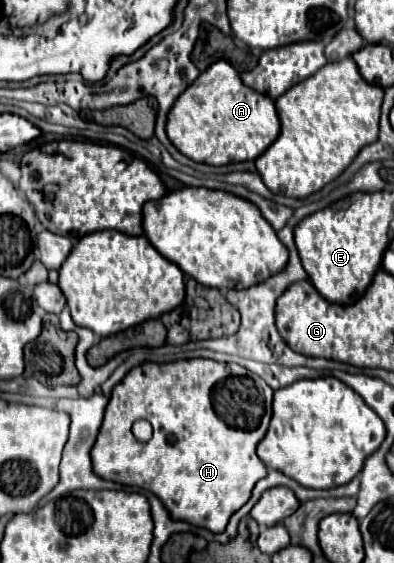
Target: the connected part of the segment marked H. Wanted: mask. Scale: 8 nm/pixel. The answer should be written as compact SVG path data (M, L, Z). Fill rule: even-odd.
M212 359L176 363L146 361L130 369L112 389L104 411L104 423L90 451L94 473L108 481L152 491L172 519L204 527L212 533L222 533L232 513L250 499L256 481L266 477L266 465L258 459L256 445L266 435L272 417L272 393L274 391L266 381L240 365L224 365ZM138 419L146 419L154 429L152 439L146 443L132 435L132 425Z

